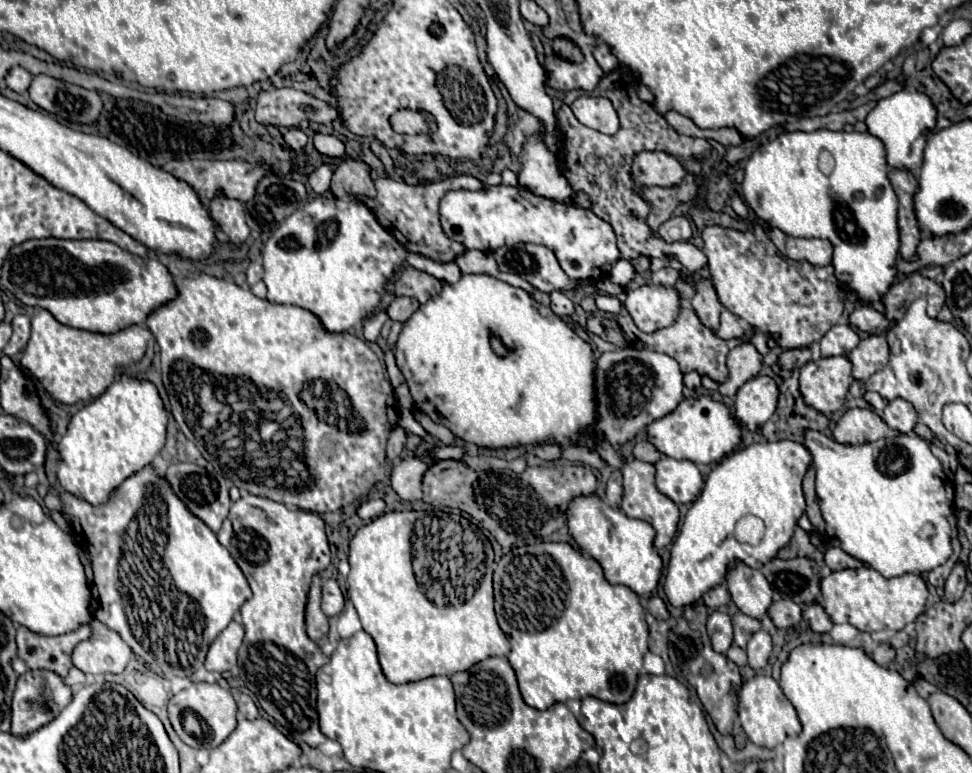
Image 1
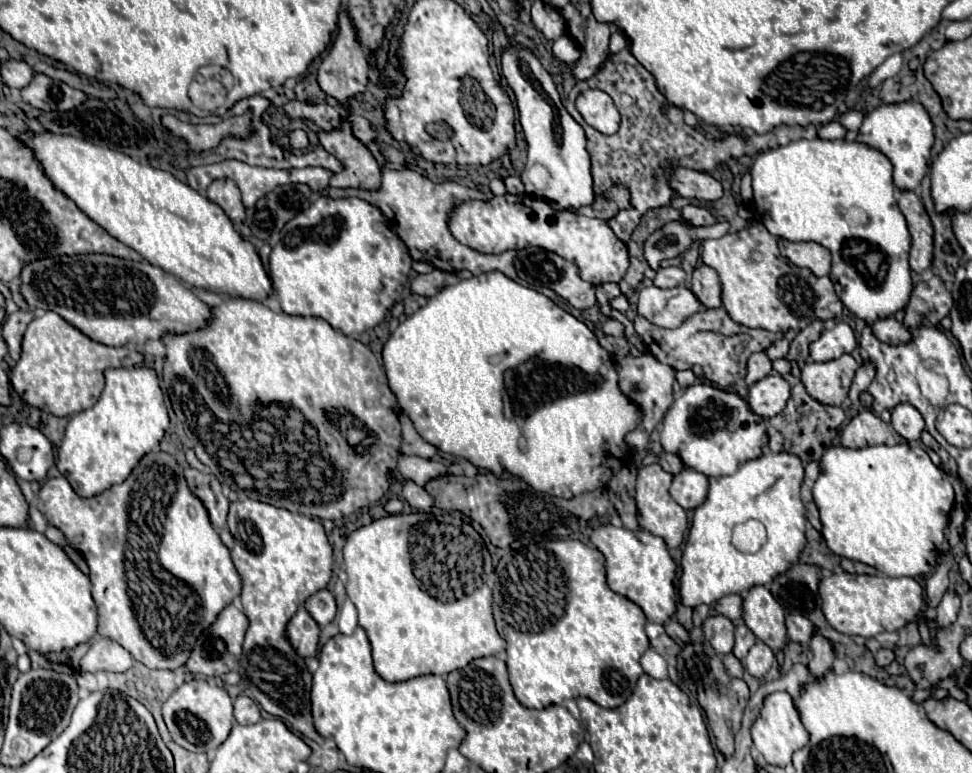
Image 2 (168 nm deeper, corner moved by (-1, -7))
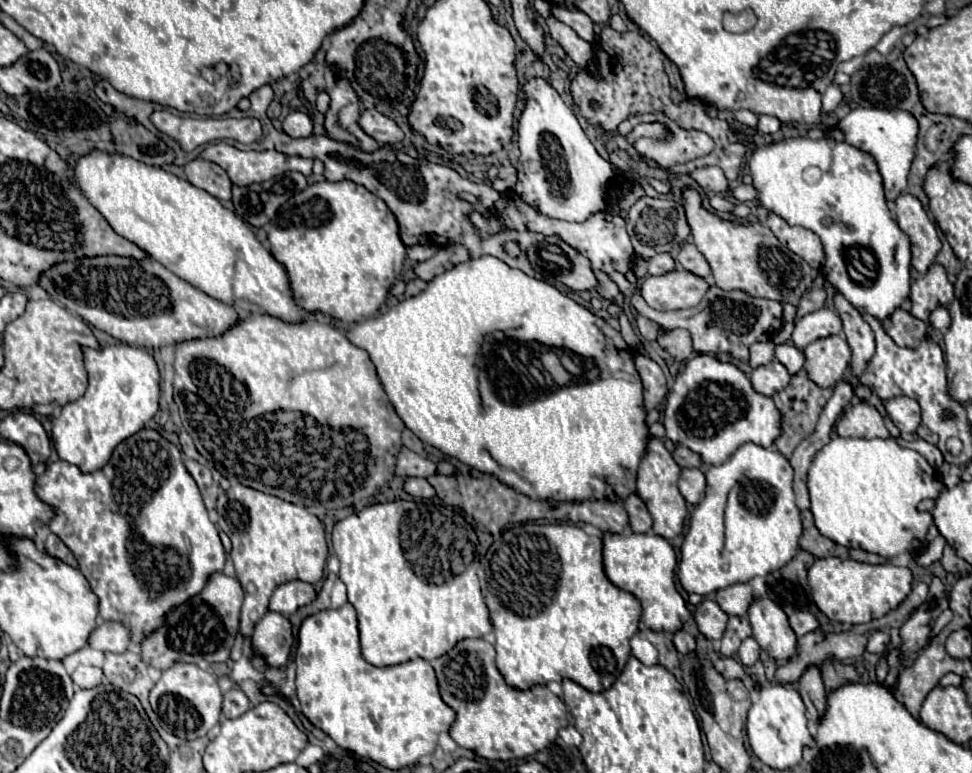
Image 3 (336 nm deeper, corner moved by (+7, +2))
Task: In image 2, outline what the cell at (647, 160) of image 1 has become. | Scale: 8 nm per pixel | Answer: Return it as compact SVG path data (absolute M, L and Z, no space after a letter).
M687 167L673 169L669 177L669 187L681 197L689 197L697 201L715 201L723 195L723 187L719 181L715 181L707 173L693 171Z

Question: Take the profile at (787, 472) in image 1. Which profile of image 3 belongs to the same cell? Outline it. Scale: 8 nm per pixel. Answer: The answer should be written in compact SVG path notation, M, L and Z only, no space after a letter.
M745 444L723 466L707 466L705 476L707 476L705 498L695 506L690 518L689 531L681 546L681 562L677 574L681 586L687 592L707 596L731 584L749 582L757 576L767 576L783 568L797 554L801 538L801 518L799 518L799 508L795 506L795 494L791 486L793 468L789 466L789 460L773 452L771 448Z

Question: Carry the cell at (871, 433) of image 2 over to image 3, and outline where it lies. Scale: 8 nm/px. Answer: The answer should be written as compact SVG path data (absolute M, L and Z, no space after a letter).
M861 402L857 406L851 406L843 412L843 416L837 422L837 434L839 436L853 436L853 438L889 438L889 432L883 424L881 414L877 408Z

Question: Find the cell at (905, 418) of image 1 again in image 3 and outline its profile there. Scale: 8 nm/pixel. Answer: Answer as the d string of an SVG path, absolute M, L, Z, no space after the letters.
M897 396L885 402L887 414L901 432L915 432L921 424L921 408L913 398Z

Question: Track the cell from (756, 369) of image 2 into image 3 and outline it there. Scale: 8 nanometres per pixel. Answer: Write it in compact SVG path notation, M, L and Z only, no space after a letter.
M769 340L769 342L755 342L751 348L751 368L757 368L761 364L769 364L773 358L775 358L775 344Z

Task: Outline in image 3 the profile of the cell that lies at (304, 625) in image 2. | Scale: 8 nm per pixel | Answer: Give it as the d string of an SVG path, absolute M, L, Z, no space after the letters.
M267 612L253 628L249 640L255 656L261 656L267 666L281 668L289 660L289 648L293 644L291 624L277 612Z

